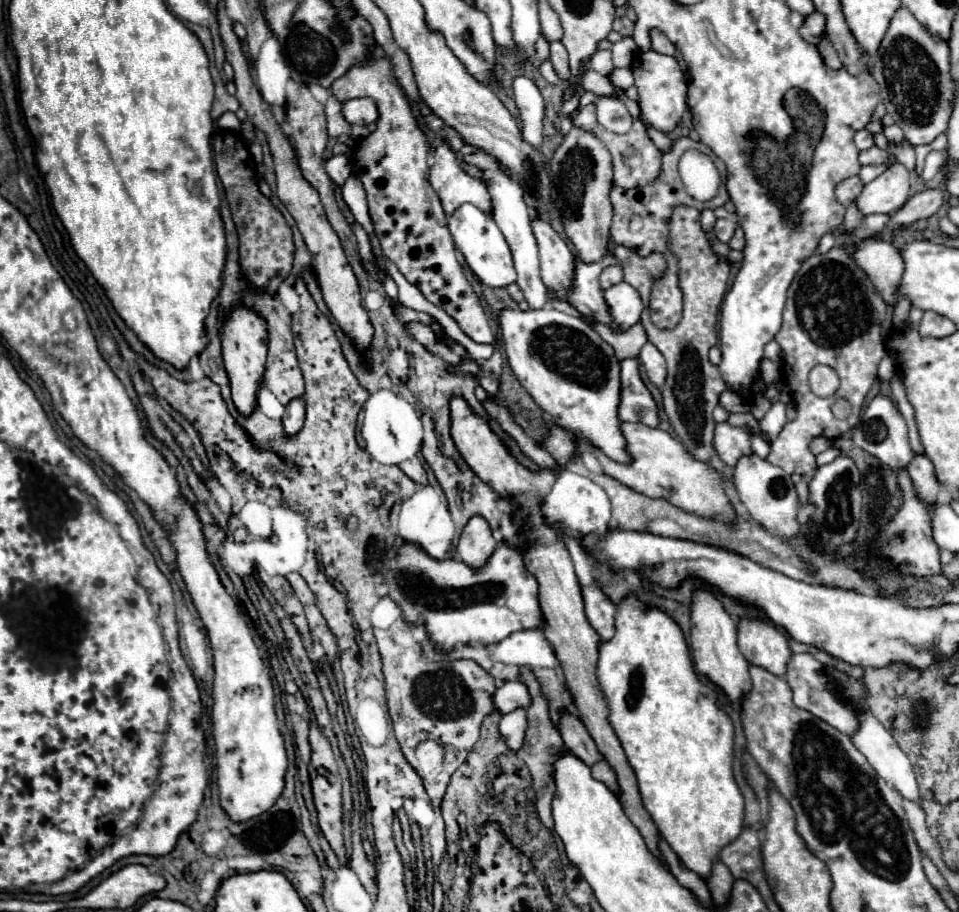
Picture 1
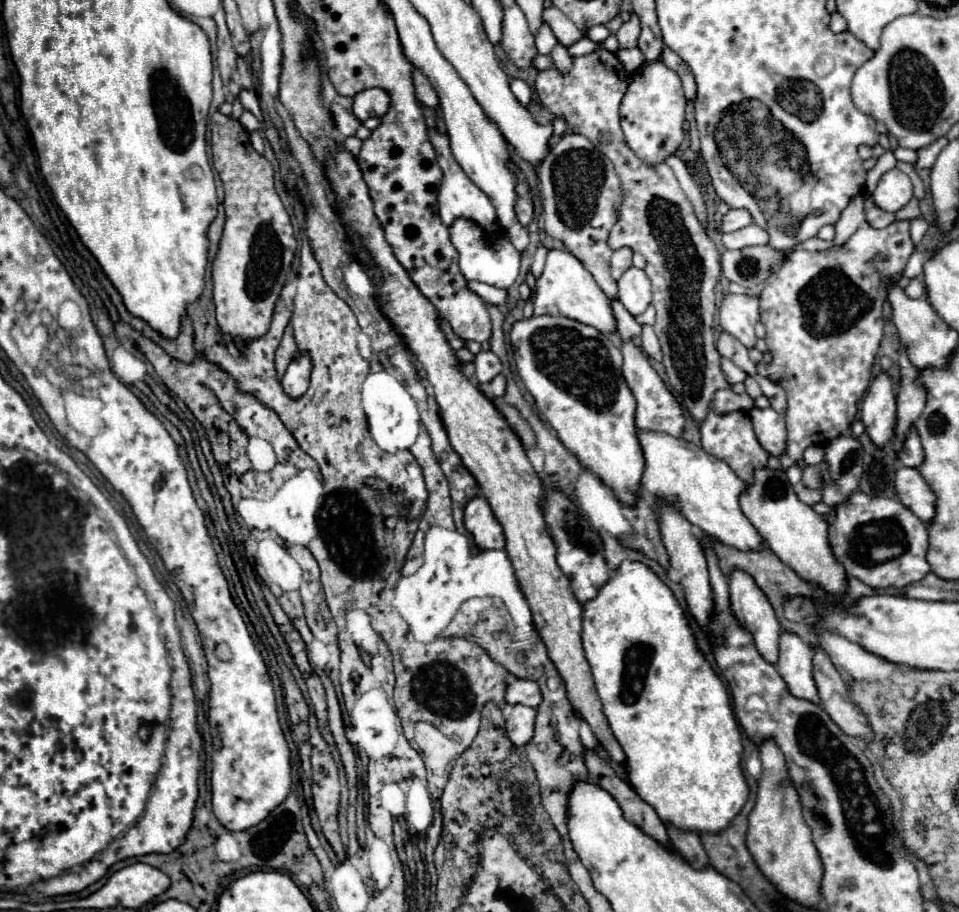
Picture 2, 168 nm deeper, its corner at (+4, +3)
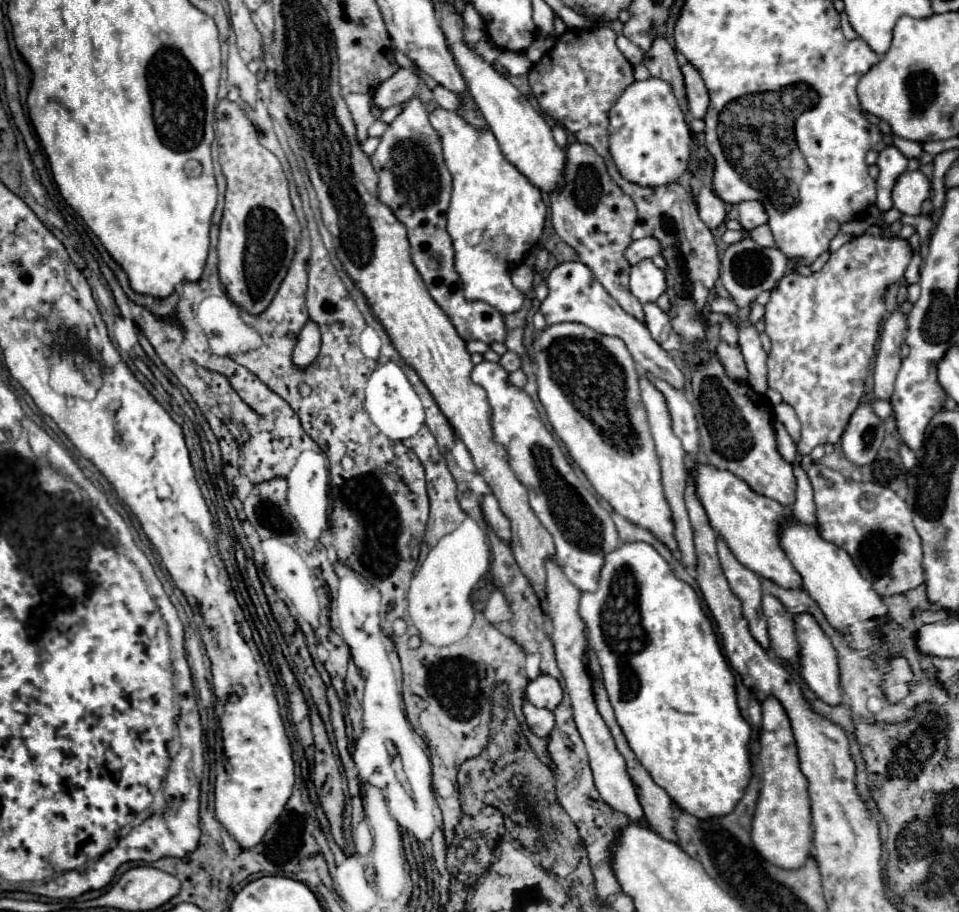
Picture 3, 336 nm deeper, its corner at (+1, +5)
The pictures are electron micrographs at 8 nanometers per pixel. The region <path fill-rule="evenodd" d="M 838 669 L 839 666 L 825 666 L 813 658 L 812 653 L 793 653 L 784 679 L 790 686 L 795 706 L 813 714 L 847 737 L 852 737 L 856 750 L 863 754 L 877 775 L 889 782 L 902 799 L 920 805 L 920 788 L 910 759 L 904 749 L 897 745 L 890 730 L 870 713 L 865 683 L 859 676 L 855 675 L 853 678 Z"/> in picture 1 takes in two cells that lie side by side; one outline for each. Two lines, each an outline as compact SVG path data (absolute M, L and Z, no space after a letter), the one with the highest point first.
M793 653L784 679L790 686L797 708L813 714L847 737L854 737L858 733L862 715L869 711L868 691L859 676L855 675L853 678L838 669L839 666L825 666L813 658L812 653Z
M870 711L862 715L858 733L855 733L852 741L856 750L863 754L863 757L867 759L867 762L869 762L869 765L872 766L877 775L889 782L892 789L895 789L902 799L913 802L915 805L920 805L920 788L909 757L904 749L897 745L897 741L891 735L890 730L880 720L875 718Z

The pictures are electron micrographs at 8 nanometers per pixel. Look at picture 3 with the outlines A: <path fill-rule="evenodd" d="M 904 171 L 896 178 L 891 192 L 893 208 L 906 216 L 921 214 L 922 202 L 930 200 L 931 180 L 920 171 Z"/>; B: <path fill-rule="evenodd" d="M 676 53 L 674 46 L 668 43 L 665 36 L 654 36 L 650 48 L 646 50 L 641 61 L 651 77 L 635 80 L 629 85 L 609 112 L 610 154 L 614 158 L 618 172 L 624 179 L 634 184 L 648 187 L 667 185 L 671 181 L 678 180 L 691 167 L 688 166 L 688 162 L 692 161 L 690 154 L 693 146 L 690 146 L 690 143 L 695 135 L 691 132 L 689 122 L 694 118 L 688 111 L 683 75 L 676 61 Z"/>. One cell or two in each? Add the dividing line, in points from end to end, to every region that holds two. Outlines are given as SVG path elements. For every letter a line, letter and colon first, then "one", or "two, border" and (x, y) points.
A: one
B: two, border (651, 77), (657, 76), (662, 78), (671, 86), (688, 122)

